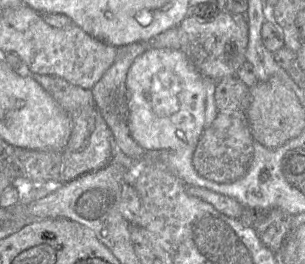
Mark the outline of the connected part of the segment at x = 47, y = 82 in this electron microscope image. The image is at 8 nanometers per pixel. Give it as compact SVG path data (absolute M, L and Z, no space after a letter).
M33 73L29 76L34 78L70 116L72 122L72 135L74 131L72 114L80 106L93 106L95 103L91 90L73 85L57 76Z

